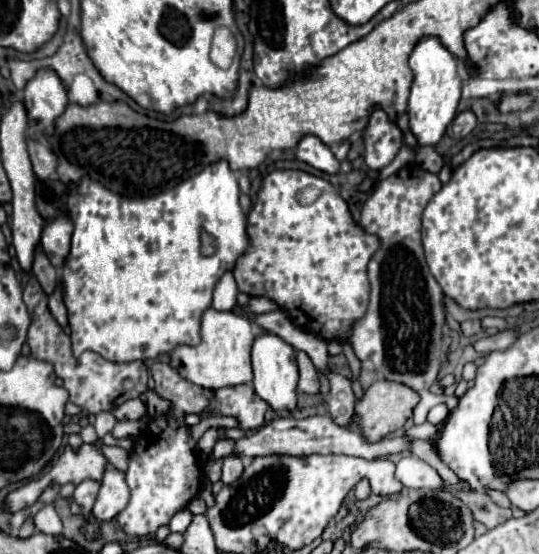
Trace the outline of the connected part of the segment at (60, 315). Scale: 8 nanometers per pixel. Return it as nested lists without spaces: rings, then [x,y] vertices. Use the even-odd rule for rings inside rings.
[[[56,289],[56,291],[50,295],[48,309],[50,309],[50,313],[54,315],[54,319],[58,321],[58,325],[60,325],[60,327],[66,327],[66,325],[68,325],[66,305],[64,305],[64,301],[62,301],[62,291],[60,291],[60,289]]]

